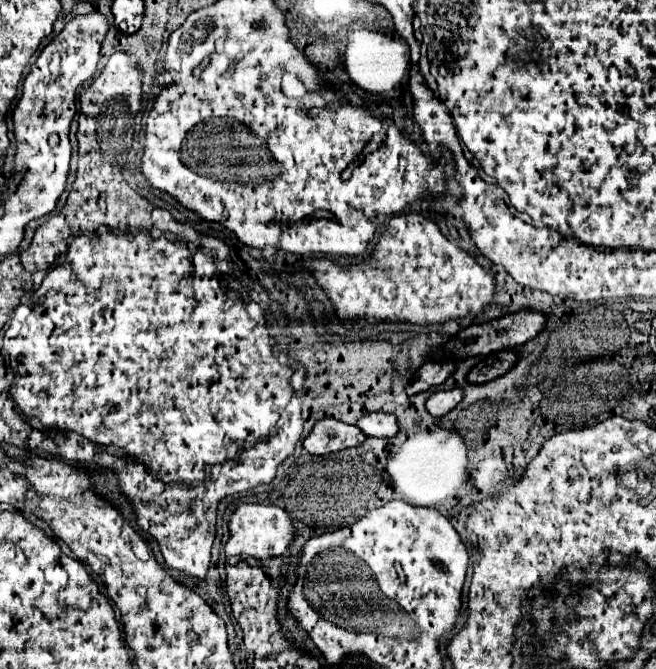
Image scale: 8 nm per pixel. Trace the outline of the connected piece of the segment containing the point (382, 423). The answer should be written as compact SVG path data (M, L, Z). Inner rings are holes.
M385 411L369 413L357 421L357 427L365 431L367 437L395 437L399 433L399 423L397 417Z

